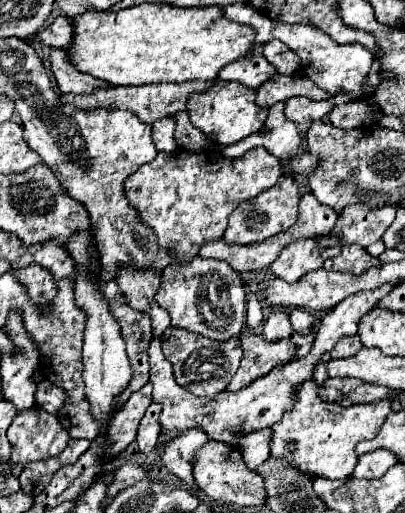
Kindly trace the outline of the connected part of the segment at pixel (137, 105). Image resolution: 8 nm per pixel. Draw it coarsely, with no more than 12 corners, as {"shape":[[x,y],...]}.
{"shape":[[213,82],[113,86],[91,96],[62,94],[75,108],[127,108],[139,120],[185,110],[191,92]]}

